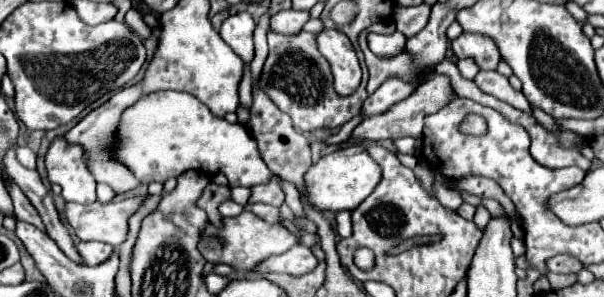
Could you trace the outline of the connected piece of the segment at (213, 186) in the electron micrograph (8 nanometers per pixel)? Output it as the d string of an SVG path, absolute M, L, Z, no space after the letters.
M209 183L205 187L205 191L203 191L203 195L199 197L199 207L203 207L203 211L207 211L207 217L219 225L221 215L217 211L217 205L221 201L227 201L227 199L229 199L229 187L221 187L217 183Z

